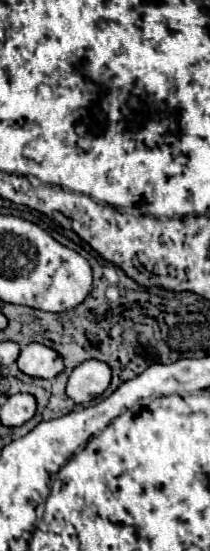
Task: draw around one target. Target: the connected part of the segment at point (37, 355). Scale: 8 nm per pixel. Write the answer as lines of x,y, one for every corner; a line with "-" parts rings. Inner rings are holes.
30,343
22,347
16,365
22,373
42,379
52,379
64,369
60,355
42,343

